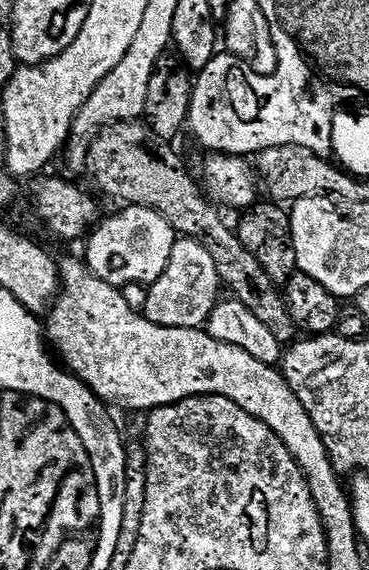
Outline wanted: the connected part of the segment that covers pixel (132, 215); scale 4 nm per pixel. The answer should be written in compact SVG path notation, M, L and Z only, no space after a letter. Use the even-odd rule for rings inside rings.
M133 204L120 209L120 212L113 213L108 220L106 217L86 237L87 268L101 282L107 282L117 289L122 289L127 284L155 284L157 278L165 274L165 266L169 266L169 254L173 254L177 239L175 228L169 226L166 217L152 208Z

